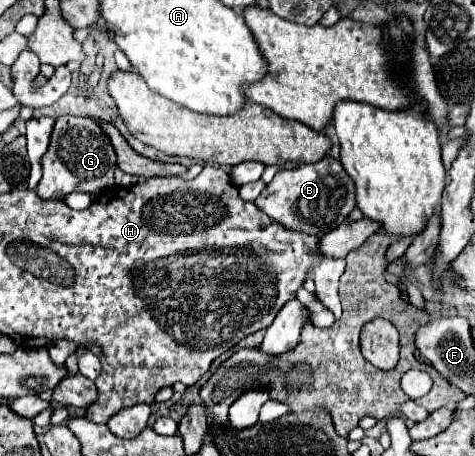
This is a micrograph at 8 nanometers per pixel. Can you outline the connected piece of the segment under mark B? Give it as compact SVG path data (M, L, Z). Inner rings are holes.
M324 157L314 165L300 165L296 169L278 171L272 183L268 183L268 187L264 187L264 191L256 197L254 205L276 223L320 239L326 235L326 231L338 227L356 207L354 181L346 175L344 167L336 159Z

